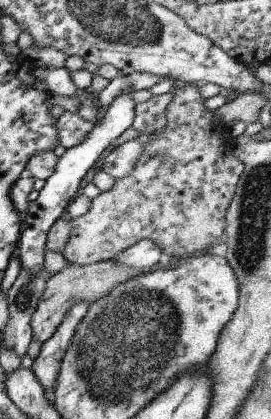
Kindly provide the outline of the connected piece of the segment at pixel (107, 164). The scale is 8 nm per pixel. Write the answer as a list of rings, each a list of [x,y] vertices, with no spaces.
[[[121,139],[107,150],[100,160],[100,168],[112,178],[124,178],[134,170],[136,160],[142,154],[144,143],[136,139]]]

